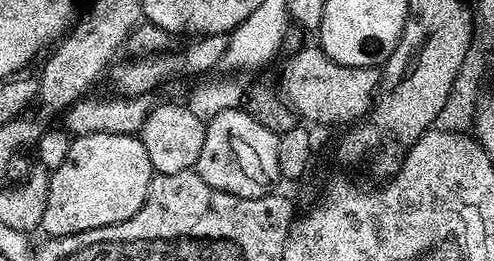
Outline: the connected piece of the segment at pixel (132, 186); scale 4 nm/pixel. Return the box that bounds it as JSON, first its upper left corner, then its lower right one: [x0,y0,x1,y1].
[40,133,153,238]

